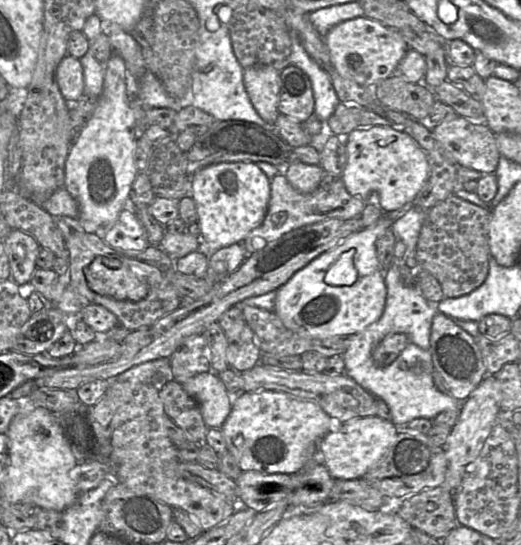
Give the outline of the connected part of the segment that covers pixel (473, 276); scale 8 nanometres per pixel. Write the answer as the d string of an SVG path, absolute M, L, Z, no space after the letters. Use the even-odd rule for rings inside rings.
M454 194L427 212L416 248L420 269L429 271L440 283L445 298L467 295L480 287L488 275L490 210Z

